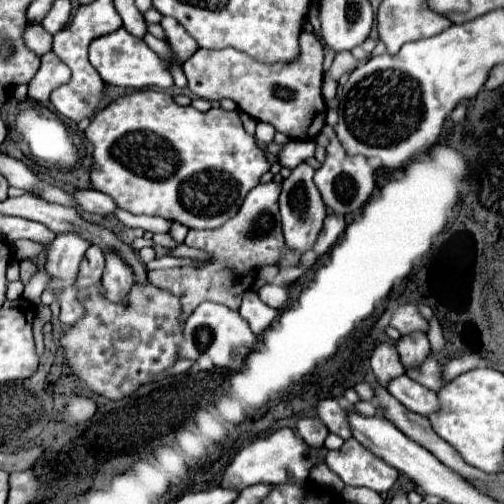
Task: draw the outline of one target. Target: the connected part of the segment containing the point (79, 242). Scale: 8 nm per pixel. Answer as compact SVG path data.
M63 232L55 236L51 250L47 252L47 264L45 264L47 272L53 276L53 282L49 284L53 292L71 286L71 282L79 272L79 262L89 246L91 242L87 242L87 238L75 232Z

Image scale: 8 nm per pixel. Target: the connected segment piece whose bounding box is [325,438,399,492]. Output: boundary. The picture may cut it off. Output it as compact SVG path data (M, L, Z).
M349 438L341 450L331 450L325 464L349 486L365 486L375 492L387 492L399 478L399 472L371 454L355 438Z

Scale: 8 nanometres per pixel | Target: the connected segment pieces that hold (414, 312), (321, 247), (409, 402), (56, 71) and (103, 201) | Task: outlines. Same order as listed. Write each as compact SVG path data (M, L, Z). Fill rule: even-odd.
M413 304L399 306L397 312L393 314L393 318L389 320L389 326L399 330L401 336L407 336L411 332L423 332L423 334L429 332L429 322L421 316L417 306L413 306Z
M327 214L325 218L325 224L323 224L323 230L313 246L315 254L317 256L323 256L325 252L329 252L333 248L333 244L337 242L337 238L345 232L345 218L343 216L337 216L337 214Z
M407 374L391 380L387 386L387 392L391 396L395 396L403 406L407 406L407 410L411 410L415 414L431 416L431 414L439 412L437 394L433 390L427 390L419 382L413 382L411 378L407 378Z
M47 52L45 56L41 56L39 72L29 82L29 98L45 104L45 102L49 102L51 92L57 86L67 84L69 78L71 78L69 66L63 64L55 52Z
M87 188L87 190L73 190L71 192L73 200L77 202L77 206L85 212L93 212L93 214L101 214L101 216L107 216L107 214L113 214L113 210L117 208L115 202L111 198L107 198L107 194L103 192L97 192L93 188Z

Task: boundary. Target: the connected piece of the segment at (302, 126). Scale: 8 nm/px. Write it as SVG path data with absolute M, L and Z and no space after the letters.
M313 32L301 34L301 54L291 64L263 64L251 56L235 50L197 50L185 64L185 76L189 80L189 90L209 102L219 102L231 98L239 110L255 120L273 124L277 132L289 136L289 130L297 132L289 138L293 140L313 140L325 126L327 104L321 94L323 84L323 48Z

